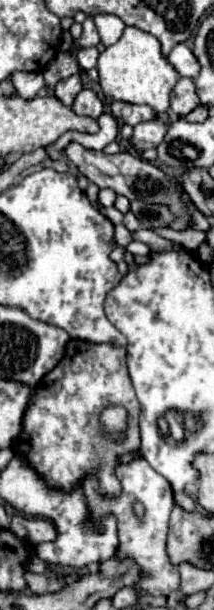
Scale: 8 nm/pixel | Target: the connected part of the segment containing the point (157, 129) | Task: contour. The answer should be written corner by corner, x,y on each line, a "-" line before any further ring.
157,117
157,119
135,125
131,143
135,145
137,151
145,151
145,149
157,147
165,139
165,133
167,133
167,123

